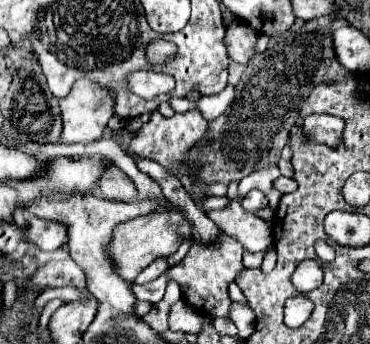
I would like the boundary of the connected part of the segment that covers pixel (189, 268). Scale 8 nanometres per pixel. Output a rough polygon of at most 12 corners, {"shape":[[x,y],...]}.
{"shape":[[222,233],[194,243],[158,279],[138,285],[138,301],[158,303],[166,281],[180,283],[188,305],[228,317],[228,283],[244,247]]}

